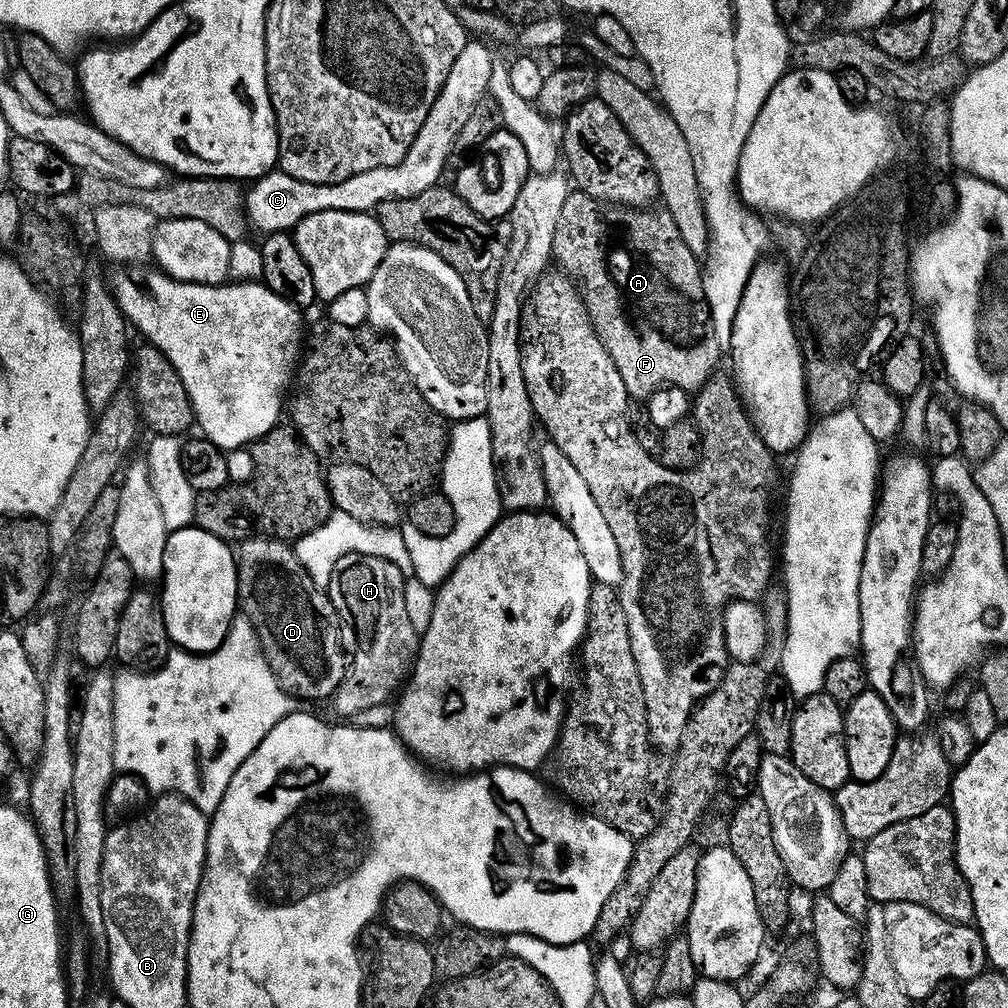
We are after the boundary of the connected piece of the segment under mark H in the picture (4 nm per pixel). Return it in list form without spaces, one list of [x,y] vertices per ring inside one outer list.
[[[350,554],[343,558],[337,571],[331,596],[342,618],[350,618],[356,624],[361,653],[340,683],[334,703],[338,715],[354,718],[366,714],[366,710],[374,710],[374,706],[389,703],[405,687],[416,653],[421,651],[422,636],[415,632],[406,614],[406,578],[394,562],[366,554]]]

